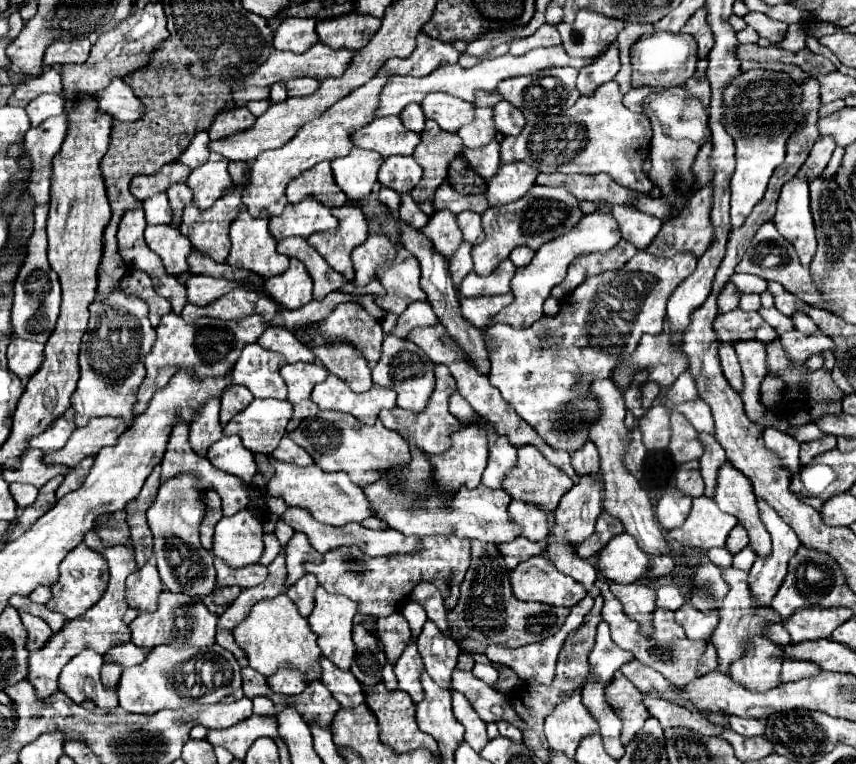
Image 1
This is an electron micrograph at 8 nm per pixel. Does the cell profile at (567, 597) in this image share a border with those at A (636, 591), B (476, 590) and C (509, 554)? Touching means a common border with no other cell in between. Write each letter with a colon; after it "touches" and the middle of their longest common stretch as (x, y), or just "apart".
A: apart
B: touches (532, 601)
C: touches (526, 560)

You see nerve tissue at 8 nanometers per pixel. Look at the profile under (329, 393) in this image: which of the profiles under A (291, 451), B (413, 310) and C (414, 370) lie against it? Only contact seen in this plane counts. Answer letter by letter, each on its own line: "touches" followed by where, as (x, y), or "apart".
A: apart
B: apart
C: touches (389, 389)

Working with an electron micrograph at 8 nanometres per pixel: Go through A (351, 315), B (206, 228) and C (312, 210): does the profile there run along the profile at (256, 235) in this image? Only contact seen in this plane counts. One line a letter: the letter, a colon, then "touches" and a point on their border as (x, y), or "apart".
A: apart
B: touches (229, 234)
C: touches (268, 230)

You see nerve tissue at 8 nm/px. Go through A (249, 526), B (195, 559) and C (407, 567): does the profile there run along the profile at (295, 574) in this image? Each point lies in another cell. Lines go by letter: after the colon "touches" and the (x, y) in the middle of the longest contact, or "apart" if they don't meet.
A: apart
B: apart
C: touches (313, 562)

